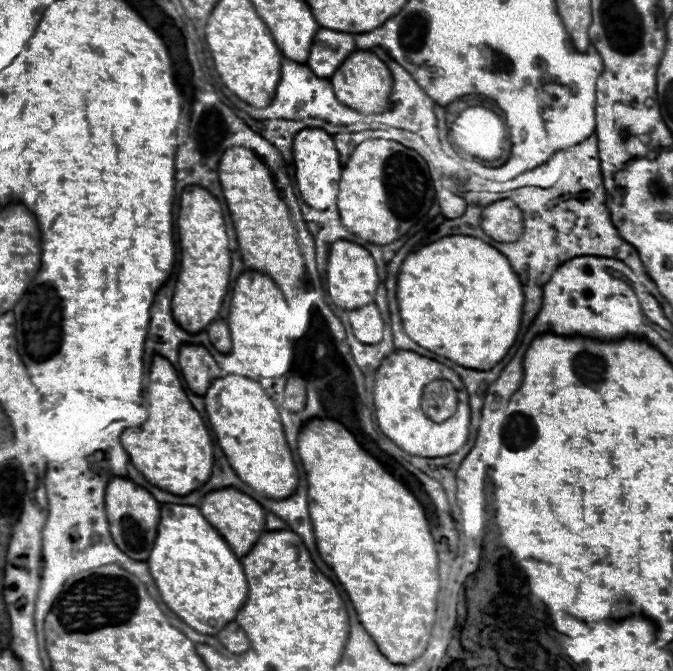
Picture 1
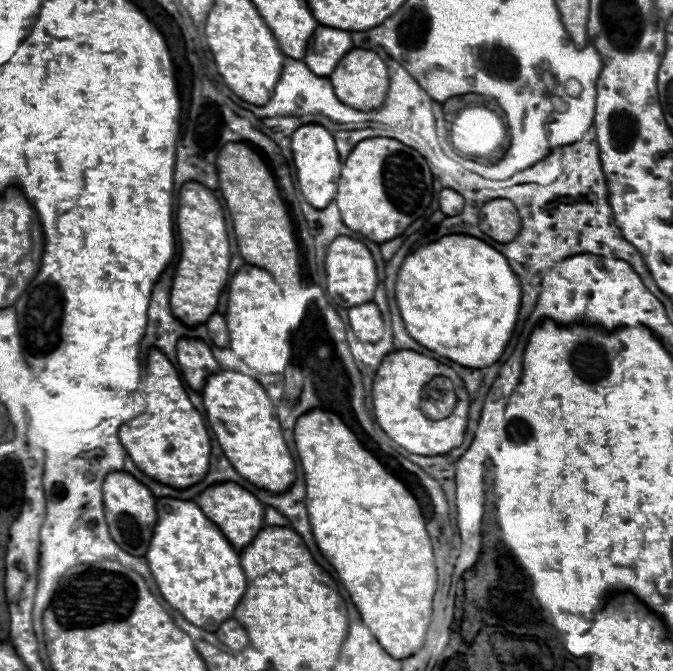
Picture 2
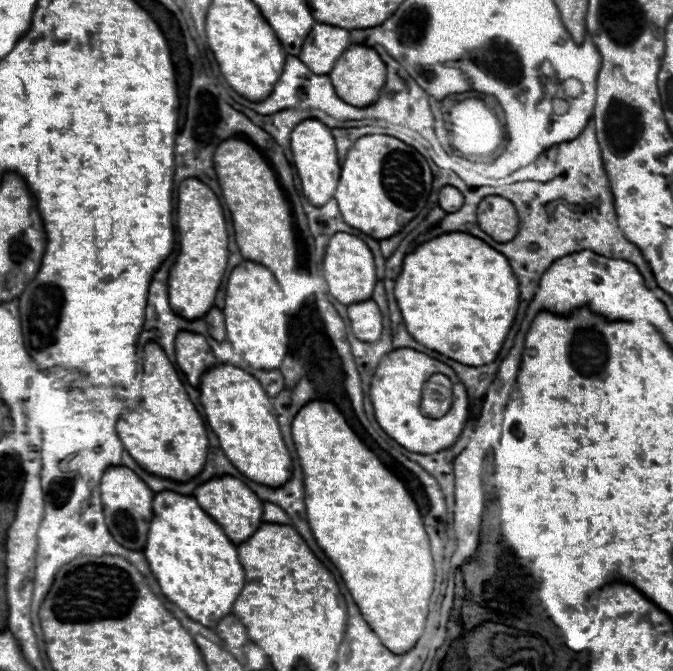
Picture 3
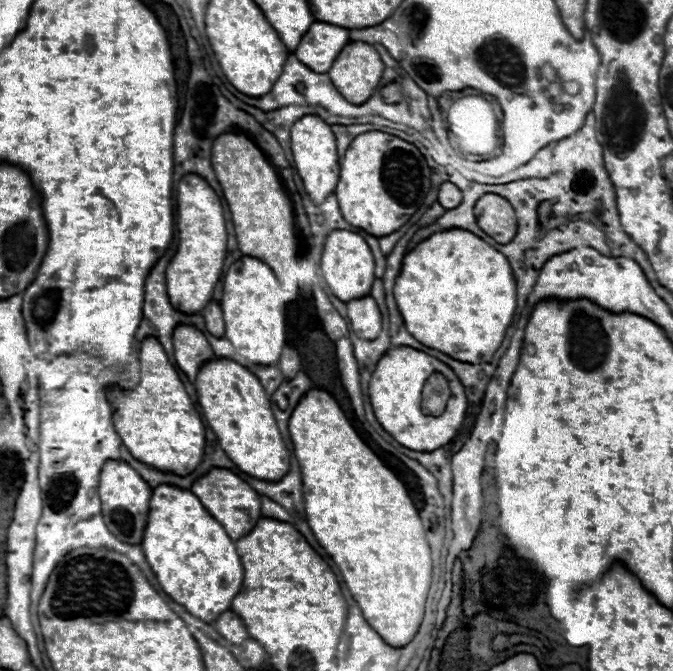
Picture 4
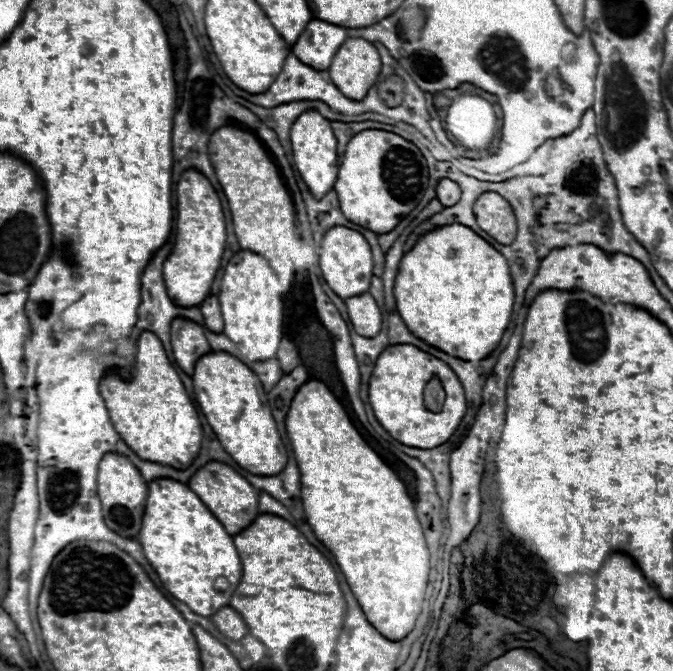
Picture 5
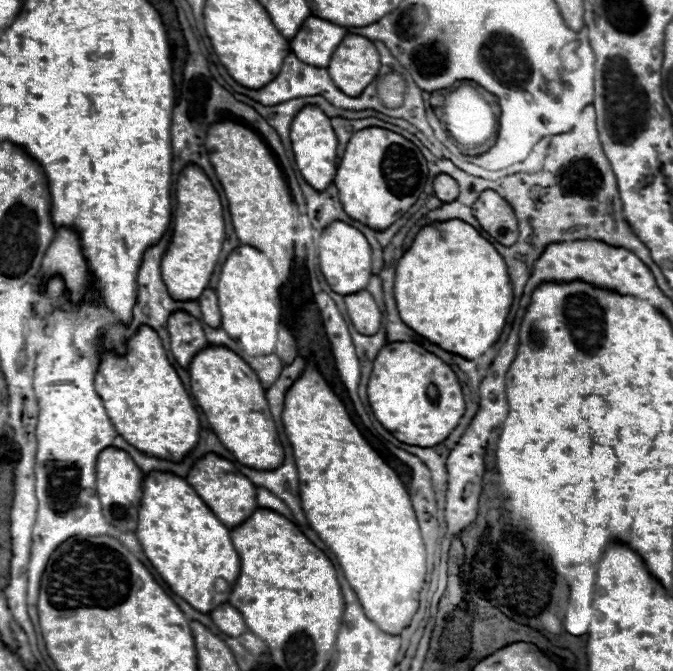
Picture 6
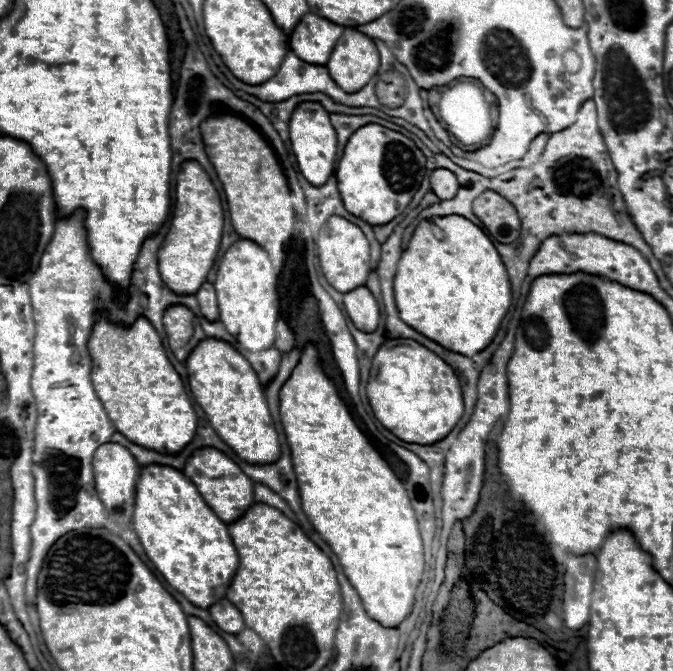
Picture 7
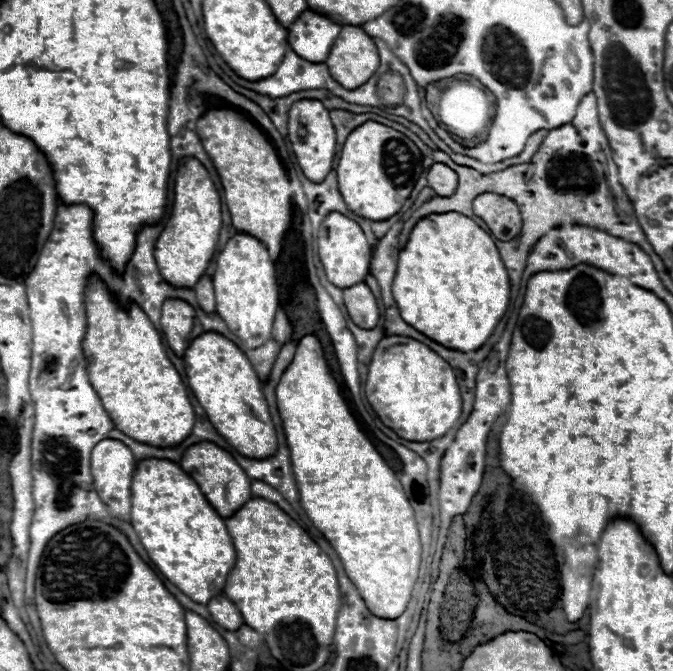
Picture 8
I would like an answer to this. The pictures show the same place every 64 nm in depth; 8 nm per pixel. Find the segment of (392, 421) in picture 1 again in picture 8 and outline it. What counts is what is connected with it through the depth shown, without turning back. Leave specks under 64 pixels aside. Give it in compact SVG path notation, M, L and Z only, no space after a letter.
M386 336L384 340L380 340L368 370L366 398L378 414L378 418L382 420L382 424L392 428L404 440L436 440L456 424L462 412L462 396L450 364L426 344L406 336Z

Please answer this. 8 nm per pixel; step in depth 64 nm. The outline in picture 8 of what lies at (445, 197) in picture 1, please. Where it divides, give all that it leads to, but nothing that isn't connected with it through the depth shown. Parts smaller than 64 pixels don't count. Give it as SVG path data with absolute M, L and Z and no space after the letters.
M434 164L428 170L428 186L438 196L452 196L452 192L456 192L458 186L458 176L446 164Z

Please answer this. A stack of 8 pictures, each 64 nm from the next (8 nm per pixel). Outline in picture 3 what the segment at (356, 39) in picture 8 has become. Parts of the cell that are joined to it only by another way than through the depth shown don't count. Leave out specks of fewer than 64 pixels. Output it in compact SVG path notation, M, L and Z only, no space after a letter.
M352 44L328 74L336 94L356 106L366 108L374 104L386 84L386 64L378 52L360 44Z

